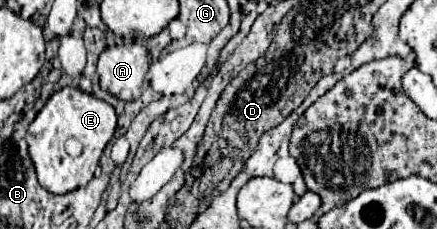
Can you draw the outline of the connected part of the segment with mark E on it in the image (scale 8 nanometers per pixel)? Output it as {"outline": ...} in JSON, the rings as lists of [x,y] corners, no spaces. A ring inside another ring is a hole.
{"outline":[[[80,88],[58,90],[38,112],[26,134],[28,152],[42,188],[46,188],[52,194],[66,194],[80,186],[86,186],[94,178],[100,154],[114,136],[114,130],[116,112],[108,102],[96,98],[94,94],[86,94]],[[68,138],[76,138],[82,144],[80,156],[70,156],[66,152]]]}

